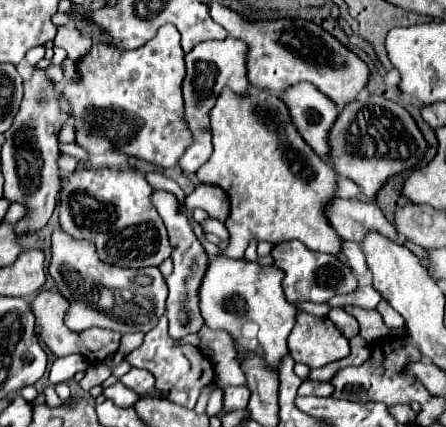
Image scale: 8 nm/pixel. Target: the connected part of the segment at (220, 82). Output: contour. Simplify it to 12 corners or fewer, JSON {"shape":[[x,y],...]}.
{"shape":[[243,40],[197,44],[185,54],[185,118],[193,146],[179,166],[193,174],[211,156],[205,120],[223,86],[245,94]]}

